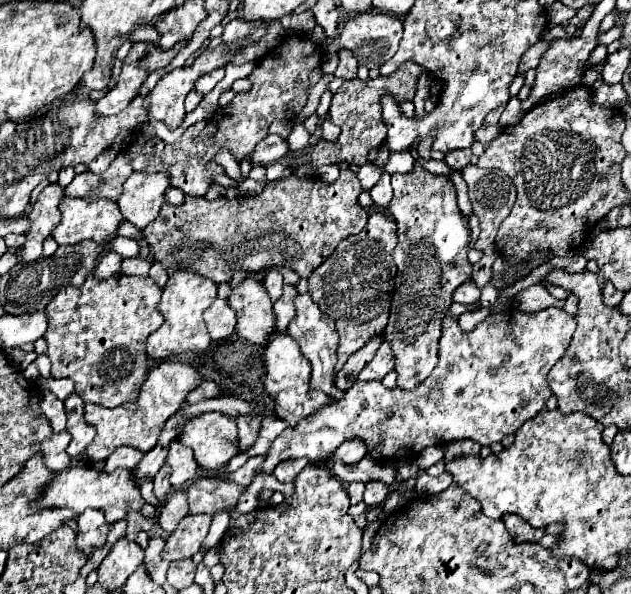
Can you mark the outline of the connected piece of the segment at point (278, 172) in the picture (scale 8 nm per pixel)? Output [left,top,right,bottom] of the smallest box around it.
[266,162,292,181]

